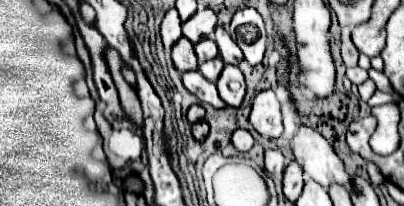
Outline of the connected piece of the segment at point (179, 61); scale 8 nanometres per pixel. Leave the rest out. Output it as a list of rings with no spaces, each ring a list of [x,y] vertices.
[[[180,38],[176,42],[176,46],[172,46],[172,62],[176,66],[178,72],[184,70],[196,70],[198,62],[196,62],[196,54],[194,54],[194,46],[188,38]]]

